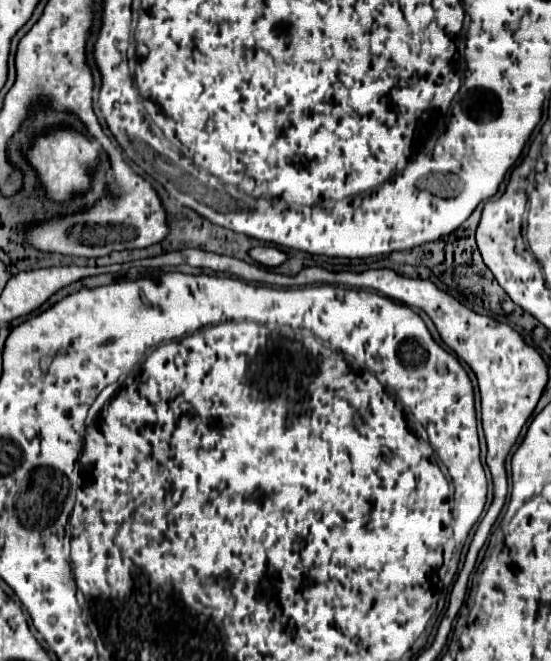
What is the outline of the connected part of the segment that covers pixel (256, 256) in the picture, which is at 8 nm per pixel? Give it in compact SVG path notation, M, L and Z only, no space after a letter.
M276 246L252 248L248 254L250 254L250 258L252 258L254 262L258 262L258 264L262 264L262 266L270 266L270 268L280 266L280 264L286 260L286 254L284 254L280 248L276 248Z

